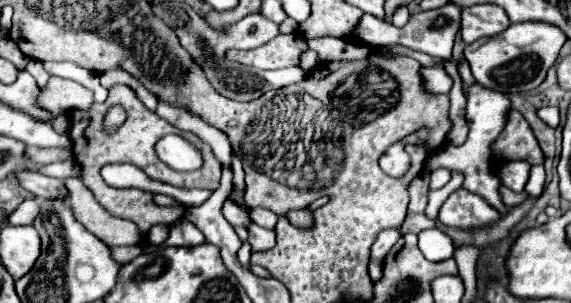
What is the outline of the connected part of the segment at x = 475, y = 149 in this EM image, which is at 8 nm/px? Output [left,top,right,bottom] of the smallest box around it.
[427,83,511,213]

